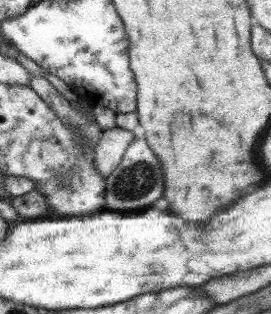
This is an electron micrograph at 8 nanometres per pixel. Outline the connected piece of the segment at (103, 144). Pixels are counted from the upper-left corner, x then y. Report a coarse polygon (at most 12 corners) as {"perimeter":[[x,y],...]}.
{"perimeter":[[118,128],[101,132],[93,147],[96,173],[106,178],[133,135]]}

